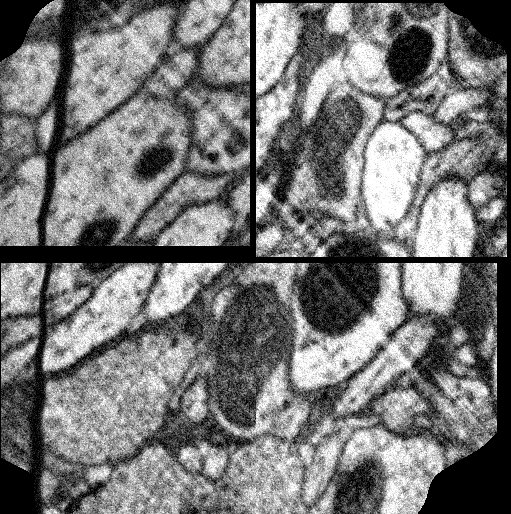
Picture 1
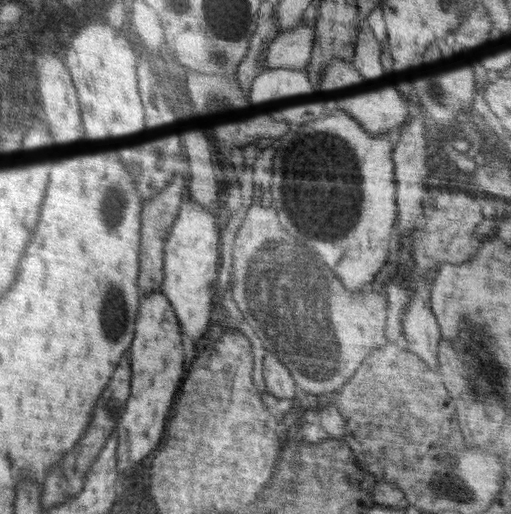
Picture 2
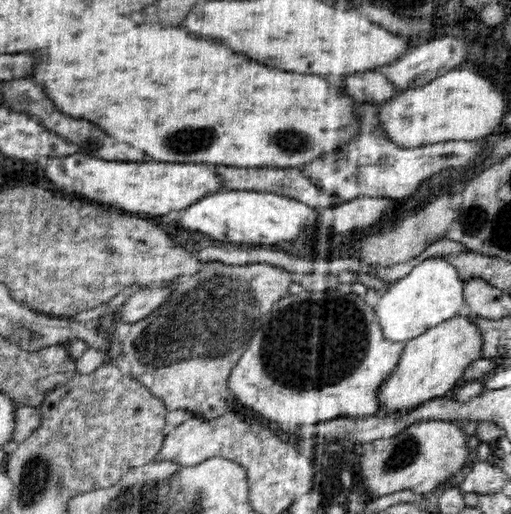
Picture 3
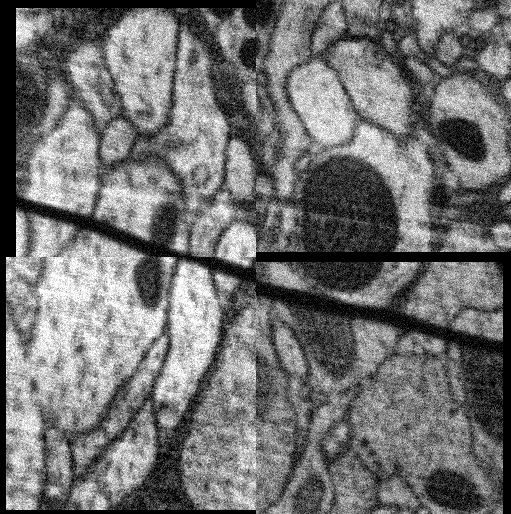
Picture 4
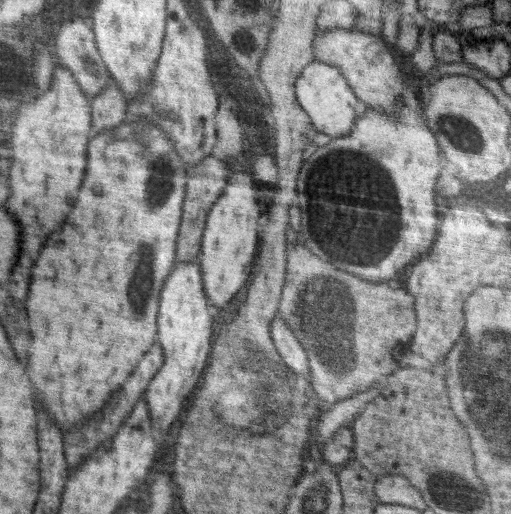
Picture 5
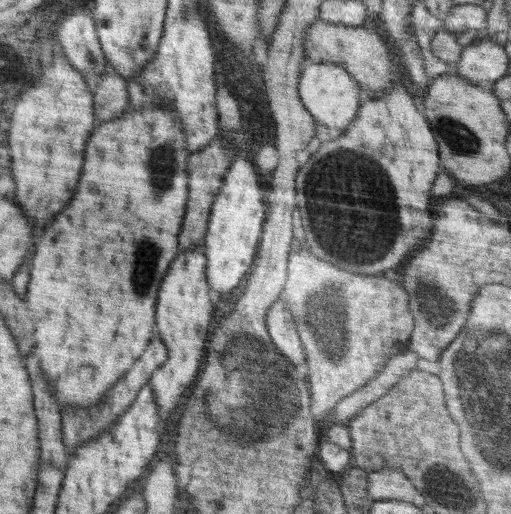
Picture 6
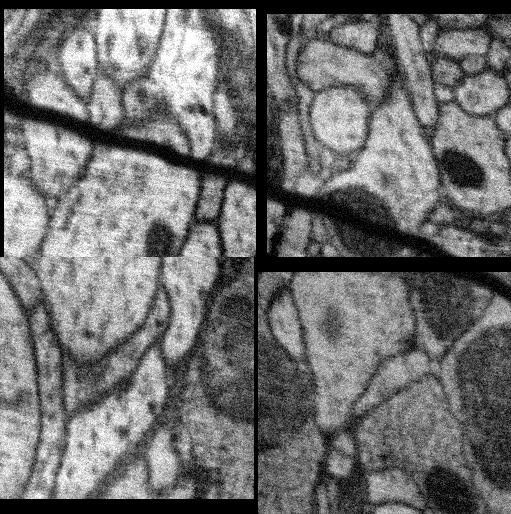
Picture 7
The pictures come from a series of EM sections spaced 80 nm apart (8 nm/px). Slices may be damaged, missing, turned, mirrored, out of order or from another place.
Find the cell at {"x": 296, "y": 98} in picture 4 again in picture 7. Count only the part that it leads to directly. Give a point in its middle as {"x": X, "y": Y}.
{"x": 340, "y": 117}

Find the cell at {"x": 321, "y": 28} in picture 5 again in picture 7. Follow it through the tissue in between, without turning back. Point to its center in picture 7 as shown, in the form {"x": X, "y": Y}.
{"x": 359, "y": 35}

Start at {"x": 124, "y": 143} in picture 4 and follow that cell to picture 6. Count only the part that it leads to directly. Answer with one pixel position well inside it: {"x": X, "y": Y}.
{"x": 113, "y": 99}

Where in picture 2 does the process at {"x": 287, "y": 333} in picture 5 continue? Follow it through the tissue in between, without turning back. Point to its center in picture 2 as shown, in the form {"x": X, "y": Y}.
{"x": 280, "y": 383}

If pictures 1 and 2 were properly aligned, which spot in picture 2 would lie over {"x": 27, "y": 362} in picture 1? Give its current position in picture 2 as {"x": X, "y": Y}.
{"x": 112, "y": 479}

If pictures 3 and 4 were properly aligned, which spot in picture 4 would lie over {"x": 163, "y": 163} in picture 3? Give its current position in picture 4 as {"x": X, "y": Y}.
{"x": 170, "y": 323}

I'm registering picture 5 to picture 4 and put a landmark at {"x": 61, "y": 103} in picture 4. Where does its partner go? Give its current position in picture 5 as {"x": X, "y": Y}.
{"x": 49, "y": 84}

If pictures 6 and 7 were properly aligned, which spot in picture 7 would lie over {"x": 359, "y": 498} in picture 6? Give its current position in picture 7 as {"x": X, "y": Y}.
{"x": 364, "y": 504}

